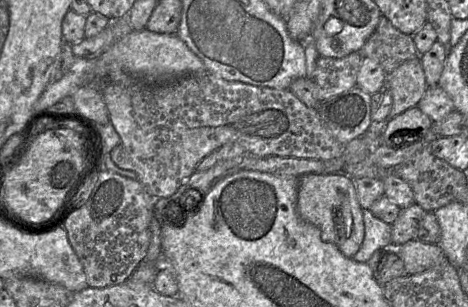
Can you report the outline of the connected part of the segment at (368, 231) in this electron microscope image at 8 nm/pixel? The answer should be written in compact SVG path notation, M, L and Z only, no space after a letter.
M363 209L365 235L358 252L352 257L356 262L366 263L373 253L391 243L391 225L376 217L370 210Z

